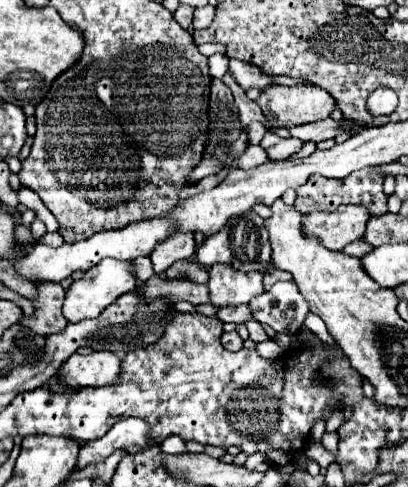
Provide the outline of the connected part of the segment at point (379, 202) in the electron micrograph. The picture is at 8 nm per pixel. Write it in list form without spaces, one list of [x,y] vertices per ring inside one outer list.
[[[365,167],[361,171],[351,173],[345,179],[325,179],[321,175],[313,175],[303,187],[297,189],[295,207],[301,213],[311,211],[335,211],[339,205],[363,205],[371,215],[387,213],[387,197],[383,193],[383,177],[375,171],[375,167]]]

